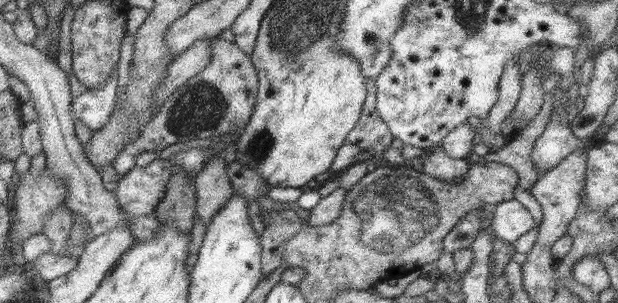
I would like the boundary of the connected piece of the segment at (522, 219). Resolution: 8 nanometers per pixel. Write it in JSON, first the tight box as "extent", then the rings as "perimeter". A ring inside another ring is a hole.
{"extent":[491,198,533,244],"perimeter":[[[515,198],[502,201],[491,208],[493,234],[497,238],[512,244],[518,237],[529,231],[533,226],[533,218],[527,209]]]}

